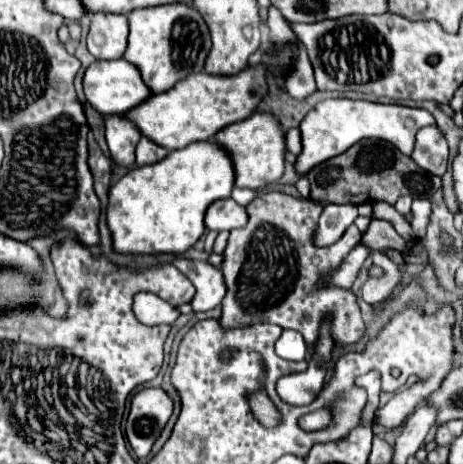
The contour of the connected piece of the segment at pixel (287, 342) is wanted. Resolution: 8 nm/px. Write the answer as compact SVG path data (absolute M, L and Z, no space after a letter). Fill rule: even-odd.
M284 330L276 342L276 352L288 360L304 360L306 358L306 344L300 332Z

